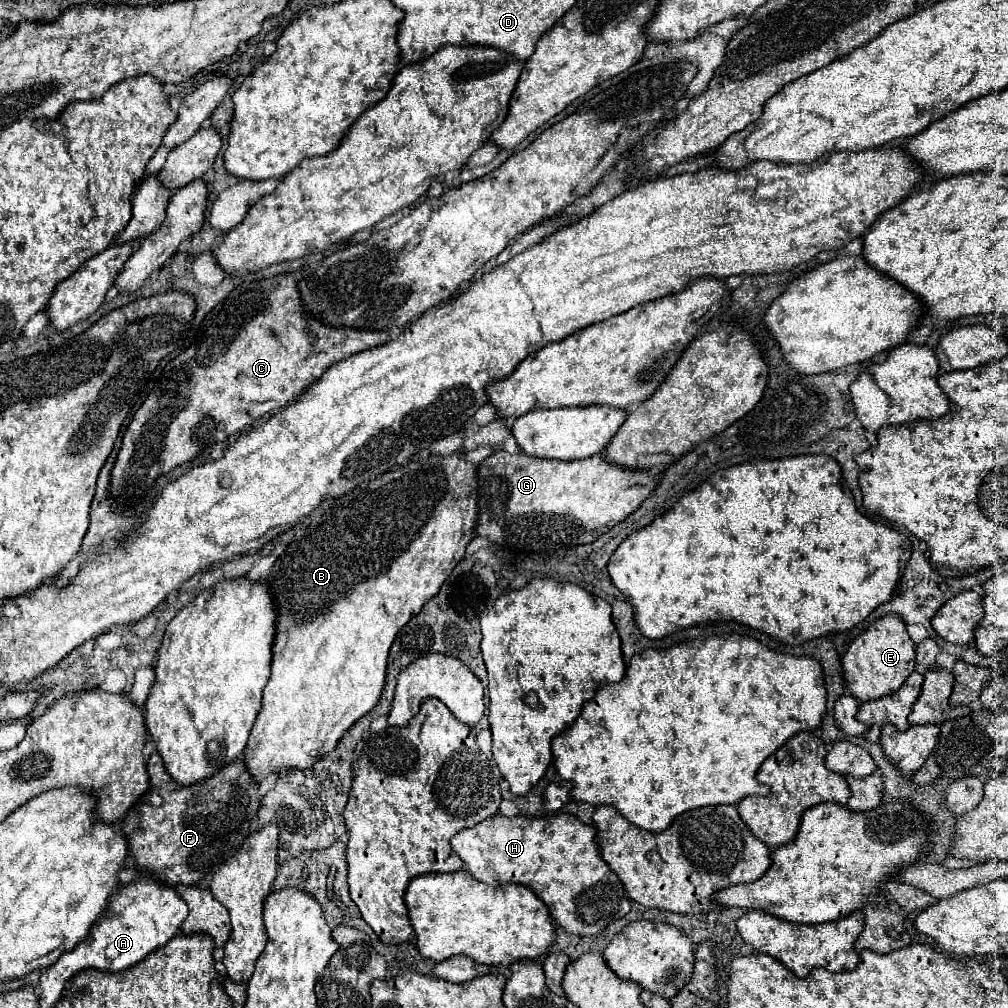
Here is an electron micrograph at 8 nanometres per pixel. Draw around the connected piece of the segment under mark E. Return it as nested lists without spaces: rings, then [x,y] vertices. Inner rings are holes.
[[[887,614],[875,620],[861,636],[857,636],[841,658],[843,680],[851,696],[859,702],[879,700],[901,688],[907,676],[915,670],[915,644],[911,642],[903,620],[897,614]]]

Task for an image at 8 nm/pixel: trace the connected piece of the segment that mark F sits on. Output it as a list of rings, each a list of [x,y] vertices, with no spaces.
[[[157,752],[149,756],[147,772],[151,778],[149,790],[141,796],[141,800],[133,806],[133,810],[129,810],[129,814],[121,822],[121,828],[129,842],[129,852],[141,870],[151,872],[163,884],[195,884],[207,872],[215,872],[223,862],[227,862],[247,838],[249,826],[257,818],[257,810],[261,806],[261,796],[257,794],[259,784],[253,780],[253,776],[249,776],[243,760],[231,762],[225,766],[223,772],[191,786],[179,786],[167,774],[163,760]]]

